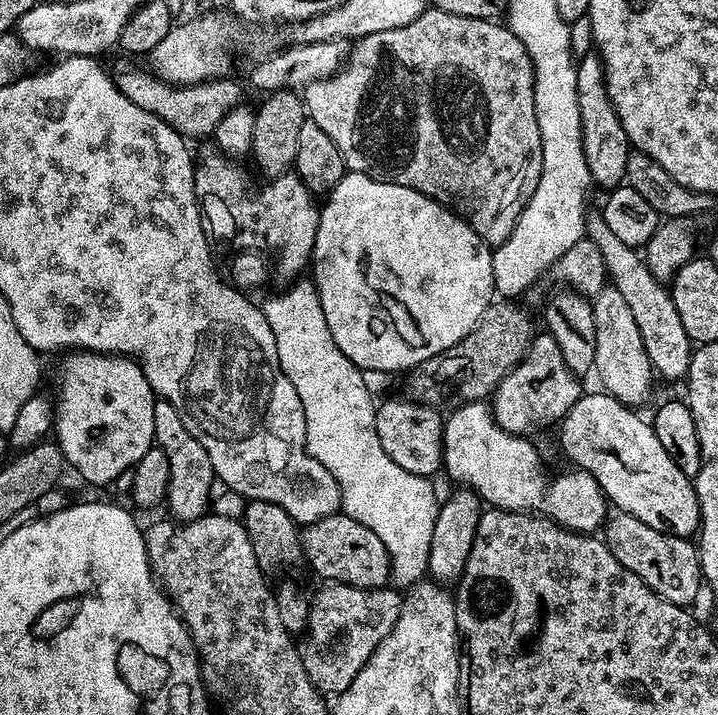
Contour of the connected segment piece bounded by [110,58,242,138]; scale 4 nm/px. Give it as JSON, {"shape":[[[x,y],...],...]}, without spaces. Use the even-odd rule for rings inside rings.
{"shape":[[[122,58],[110,64],[110,75],[118,90],[130,98],[142,110],[150,110],[162,122],[166,122],[179,136],[191,138],[191,136],[208,136],[215,133],[218,122],[230,110],[234,110],[242,102],[240,88],[232,81],[232,78],[218,80],[204,80],[201,84],[168,84],[155,72],[144,68],[132,58]]]}

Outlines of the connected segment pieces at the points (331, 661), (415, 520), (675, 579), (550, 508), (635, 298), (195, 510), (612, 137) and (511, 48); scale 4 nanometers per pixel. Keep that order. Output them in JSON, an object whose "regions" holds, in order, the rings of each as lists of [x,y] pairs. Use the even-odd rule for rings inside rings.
{"regions":[[[[329,583],[316,597],[311,597],[305,640],[299,651],[313,686],[322,694],[344,692],[382,638],[390,634],[394,622],[398,622],[401,603],[401,593],[392,586],[352,588],[349,584]]],[[[300,278],[289,283],[285,292],[263,301],[264,317],[270,322],[270,330],[274,334],[274,342],[278,344],[278,362],[280,370],[290,378],[294,390],[298,390],[298,398],[302,402],[302,410],[306,414],[306,448],[309,454],[318,458],[340,487],[340,506],[344,515],[362,522],[374,534],[378,534],[382,546],[392,559],[391,583],[397,589],[408,590],[425,579],[430,558],[430,537],[434,535],[434,522],[438,518],[441,501],[436,500],[436,488],[433,481],[426,476],[410,474],[402,470],[382,450],[382,442],[378,442],[376,429],[377,405],[372,404],[372,396],[368,393],[365,373],[342,350],[338,350],[338,342],[334,342],[334,334],[330,334],[330,326],[326,326],[326,314],[322,314],[322,302],[315,284],[311,279]]],[[[619,510],[607,517],[602,528],[602,539],[608,545],[610,554],[614,554],[626,570],[638,574],[650,590],[681,606],[692,606],[695,602],[696,595],[702,589],[702,577],[700,553],[691,539],[654,530],[654,526],[646,526],[646,522],[638,522],[638,518]]],[[[465,402],[451,409],[453,412],[444,420],[444,462],[443,471],[448,471],[457,485],[476,493],[485,505],[501,508],[507,512],[531,512],[548,517],[556,524],[569,528],[571,532],[592,534],[605,523],[610,512],[610,505],[604,492],[594,482],[589,472],[571,470],[548,480],[548,472],[544,469],[544,460],[540,452],[531,444],[531,439],[516,436],[513,432],[502,430],[492,416],[492,409],[484,402]]],[[[599,211],[587,213],[586,236],[598,246],[611,287],[616,288],[622,298],[626,298],[634,314],[634,322],[638,322],[638,334],[642,334],[642,346],[646,346],[653,373],[659,379],[661,376],[664,380],[683,381],[688,374],[694,345],[686,334],[686,326],[682,326],[682,318],[678,318],[678,310],[674,310],[671,291],[650,274],[647,263],[637,249],[626,246],[626,242],[610,231],[610,226],[606,226]]],[[[157,399],[154,406],[154,441],[155,447],[166,454],[166,462],[170,462],[170,480],[166,497],[167,515],[177,522],[196,520],[209,511],[210,501],[214,496],[212,484],[217,483],[216,472],[210,462],[210,454],[206,454],[202,442],[182,426],[182,418],[178,418],[178,410],[170,406],[170,402]]],[[[589,54],[579,57],[576,65],[576,81],[578,82],[578,118],[582,130],[582,150],[586,158],[586,166],[592,175],[593,185],[598,189],[611,190],[625,183],[627,174],[627,158],[630,145],[626,130],[622,130],[622,122],[610,102],[608,88],[604,84],[604,63],[599,55]]],[[[429,7],[406,26],[361,36],[351,45],[348,59],[341,64],[339,70],[325,80],[307,84],[302,90],[302,99],[307,119],[313,120],[328,135],[330,142],[338,146],[338,154],[342,154],[342,162],[347,171],[366,174],[375,180],[406,186],[426,194],[443,208],[449,208],[456,215],[464,217],[489,246],[501,244],[506,242],[506,238],[510,238],[516,225],[516,217],[538,186],[538,178],[542,174],[542,134],[538,130],[534,106],[534,69],[530,54],[526,54],[526,46],[522,46],[522,42],[518,42],[518,38],[503,23],[462,18],[458,14],[446,14]]]]}

